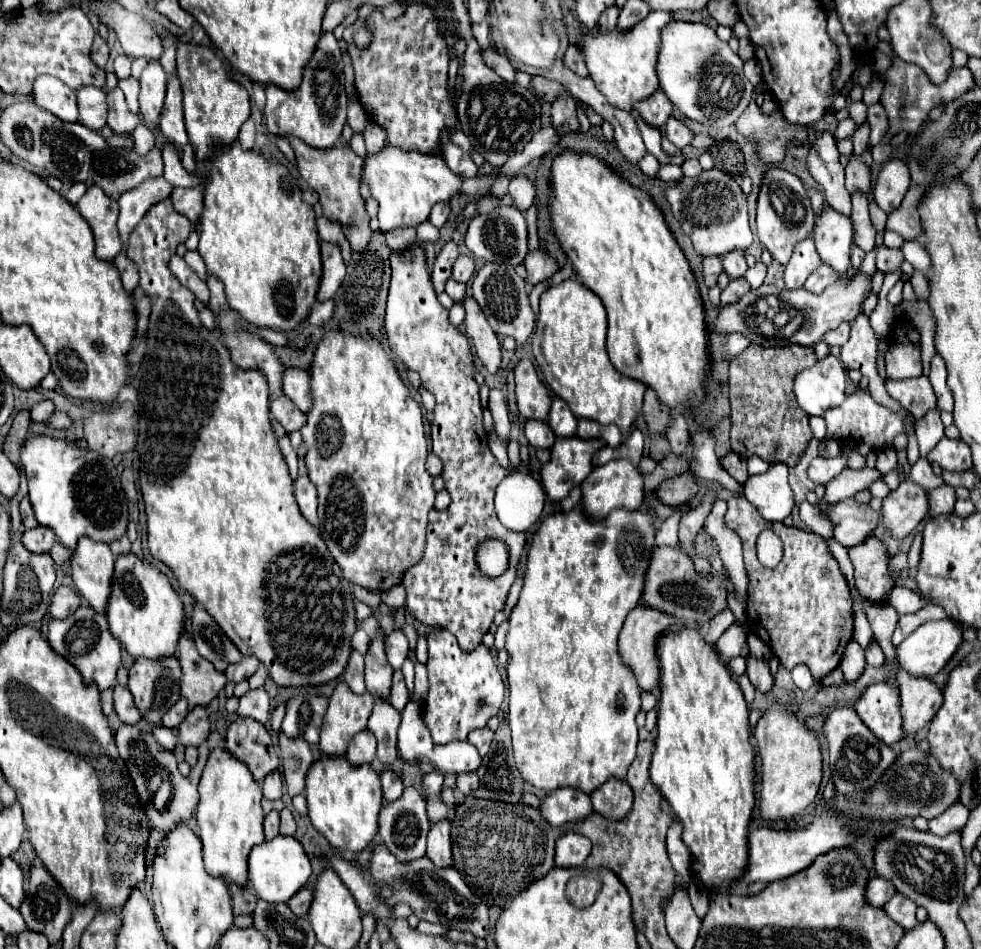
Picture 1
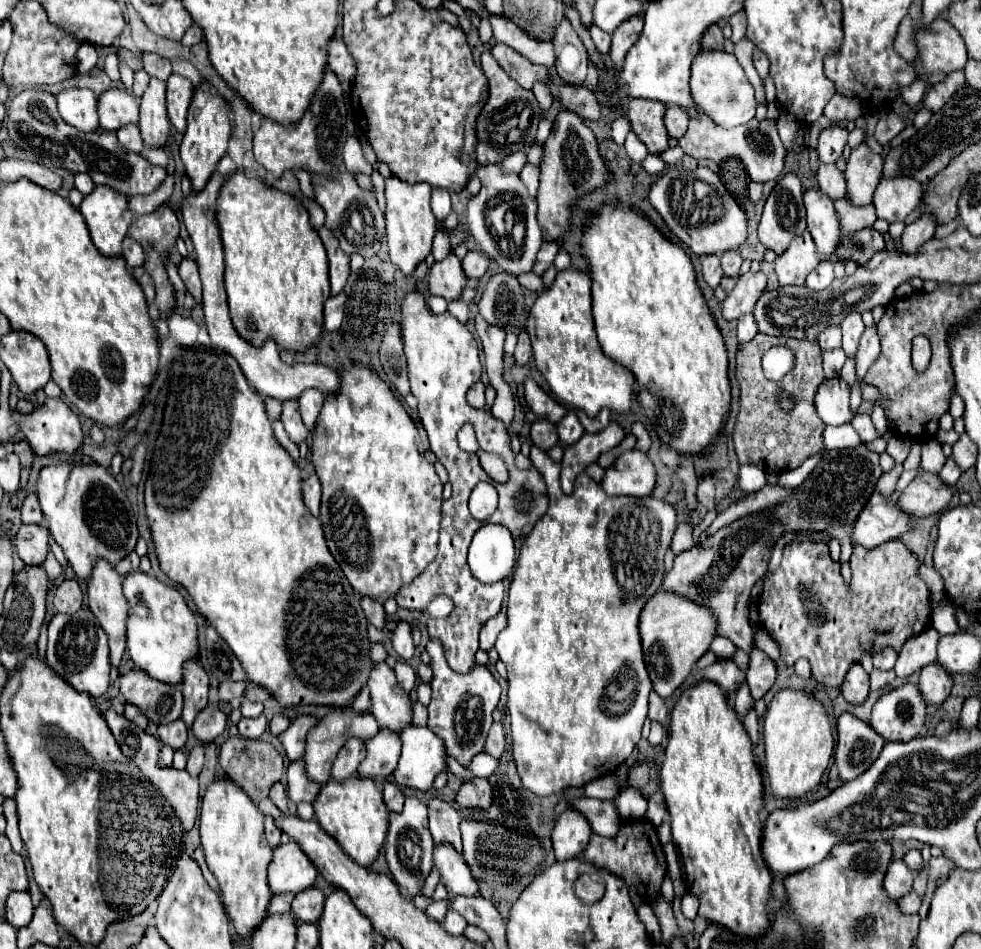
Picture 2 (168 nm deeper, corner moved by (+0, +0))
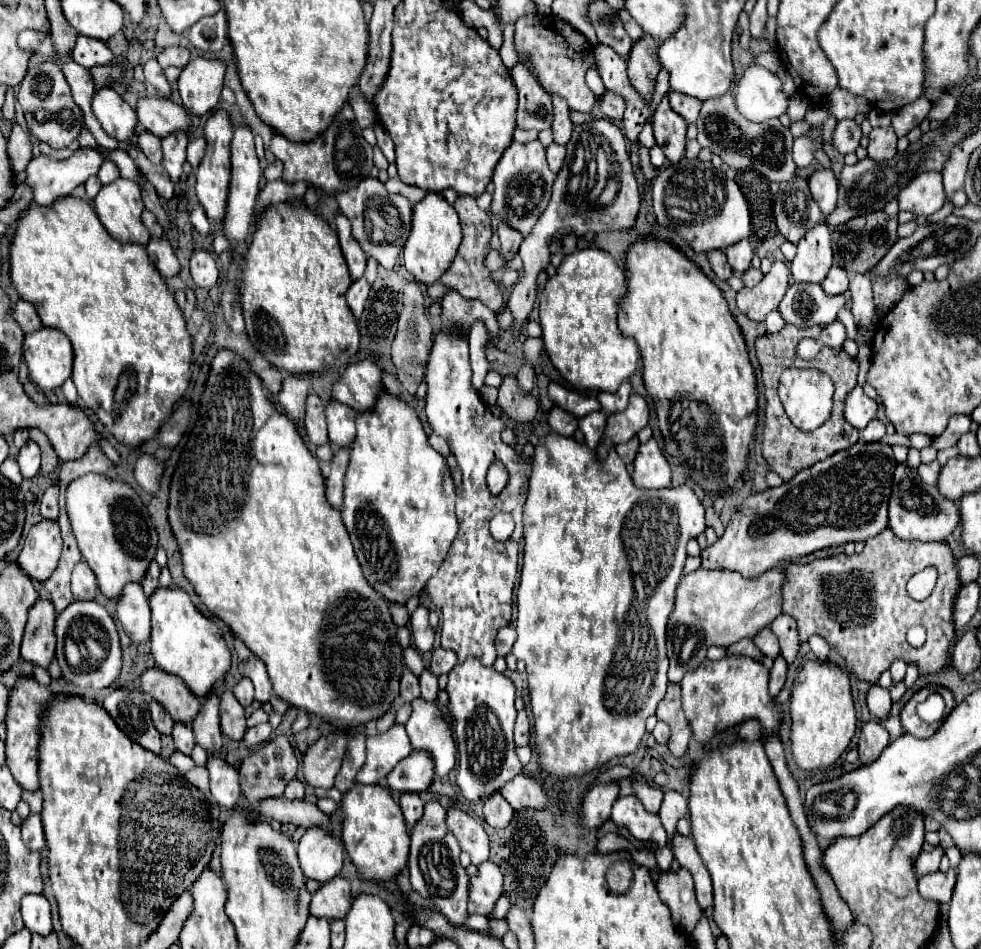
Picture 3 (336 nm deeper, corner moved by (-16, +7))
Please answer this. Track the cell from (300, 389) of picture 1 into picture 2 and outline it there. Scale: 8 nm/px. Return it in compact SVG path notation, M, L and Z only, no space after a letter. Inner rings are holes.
M308 389L300 395L298 399L300 403L300 411L302 411L302 419L304 419L304 425L314 431L316 429L316 423L318 423L318 415L322 411L322 405L324 405L324 395L316 389Z

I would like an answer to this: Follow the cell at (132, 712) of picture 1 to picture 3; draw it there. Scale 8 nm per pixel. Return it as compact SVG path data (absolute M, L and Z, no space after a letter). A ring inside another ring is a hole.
M156 700L150 702L150 716L152 716L152 722L154 722L154 726L160 734L172 734L172 724L174 722L172 722L170 714Z

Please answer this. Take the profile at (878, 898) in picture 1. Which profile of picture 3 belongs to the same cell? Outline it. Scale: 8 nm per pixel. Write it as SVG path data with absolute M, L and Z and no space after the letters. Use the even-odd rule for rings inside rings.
M936 846L934 852L930 852L930 854L928 852L920 852L918 858L916 858L916 862L914 862L914 868L912 868L914 874L916 874L916 878L936 872L942 854L944 854L944 848L942 846Z

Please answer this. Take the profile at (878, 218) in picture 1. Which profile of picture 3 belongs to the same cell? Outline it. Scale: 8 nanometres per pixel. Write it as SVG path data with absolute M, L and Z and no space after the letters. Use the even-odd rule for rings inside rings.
M888 126L888 128L872 128L870 132L870 144L868 144L868 156L876 162L884 162L884 160L890 160L894 154L896 154L896 134L894 130Z

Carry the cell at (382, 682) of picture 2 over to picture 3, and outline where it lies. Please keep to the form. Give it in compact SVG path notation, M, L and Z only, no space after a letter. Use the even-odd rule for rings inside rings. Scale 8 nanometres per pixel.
M422 696L414 698L410 704L412 704L412 714L410 714L408 722L406 722L406 732L410 736L412 746L416 750L426 750L426 752L432 754L432 758L436 762L436 776L448 776L450 770L456 764L456 746L454 746L452 732L450 732L446 720L444 720L442 710L438 708L436 702L428 702Z

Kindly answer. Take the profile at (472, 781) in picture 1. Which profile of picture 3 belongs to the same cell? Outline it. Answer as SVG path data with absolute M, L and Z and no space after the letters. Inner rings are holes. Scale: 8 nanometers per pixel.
M500 792L492 794L492 798L484 798L482 812L484 812L484 822L492 828L504 828L512 820L512 806Z

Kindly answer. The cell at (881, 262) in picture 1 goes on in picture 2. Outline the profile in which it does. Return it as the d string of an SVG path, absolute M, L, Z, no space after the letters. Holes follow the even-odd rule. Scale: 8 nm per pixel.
M860 229L852 235L840 235L840 243L834 249L830 261L854 261L856 265L864 265L866 261L870 261L872 255L876 255L884 247L884 239L878 231Z

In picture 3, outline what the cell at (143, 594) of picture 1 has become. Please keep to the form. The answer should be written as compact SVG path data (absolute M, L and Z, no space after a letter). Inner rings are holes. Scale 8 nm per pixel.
M168 586L168 588L156 588L154 594L150 596L150 608L152 608L152 636L150 636L150 652L156 660L156 666L160 670L166 670L168 674L174 674L186 682L186 686L192 690L196 696L206 696L216 682L224 680L224 674L230 670L230 650L224 642L222 630L212 624L200 610L192 604L190 596L186 590L178 586Z

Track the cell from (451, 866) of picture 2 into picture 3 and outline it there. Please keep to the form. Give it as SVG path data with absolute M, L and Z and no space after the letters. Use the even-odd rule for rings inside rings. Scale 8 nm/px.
M484 862L478 866L476 876L468 884L468 912L470 914L490 914L494 902L502 894L502 874L494 862Z

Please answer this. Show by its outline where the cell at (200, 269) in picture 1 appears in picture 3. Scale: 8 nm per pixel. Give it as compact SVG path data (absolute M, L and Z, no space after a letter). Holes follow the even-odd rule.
M196 206L196 208L192 210L192 214L190 214L190 222L192 222L192 226L198 230L198 234L202 234L202 236L208 236L210 230L212 230L210 220L208 220L208 216L204 214L204 210L202 210L200 206Z

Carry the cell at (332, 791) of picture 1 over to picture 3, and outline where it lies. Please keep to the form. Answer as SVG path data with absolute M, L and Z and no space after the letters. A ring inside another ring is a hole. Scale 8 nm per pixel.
M354 784L352 790L342 796L342 812L342 842L360 876L370 882L392 880L408 862L410 834L406 830L402 810L390 790L380 784Z

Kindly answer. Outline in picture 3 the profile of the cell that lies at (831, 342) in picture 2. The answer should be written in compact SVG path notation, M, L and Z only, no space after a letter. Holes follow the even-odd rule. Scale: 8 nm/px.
M836 320L836 322L828 324L828 326L824 326L822 338L820 338L818 342L820 342L820 344L828 344L828 346L840 348L840 346L844 344L844 340L846 340L846 328L844 328L844 324L842 324L840 320Z

